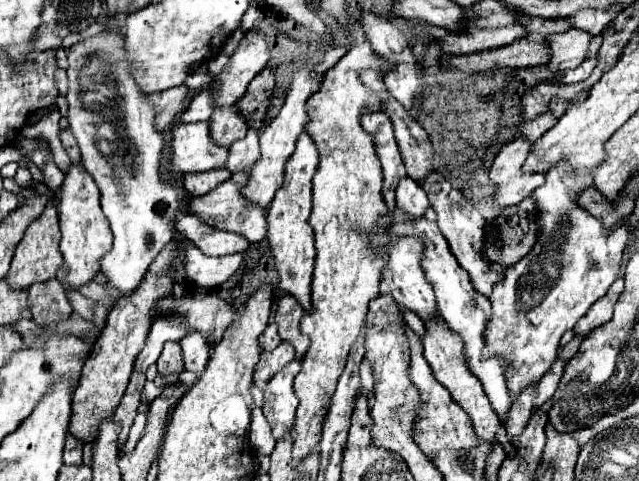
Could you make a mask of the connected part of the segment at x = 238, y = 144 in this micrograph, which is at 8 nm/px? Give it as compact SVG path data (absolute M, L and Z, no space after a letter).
M248 130L246 138L236 140L230 146L230 156L228 156L228 164L226 168L230 172L236 170L250 170L252 164L260 158L260 148L258 148L258 132L256 130Z

